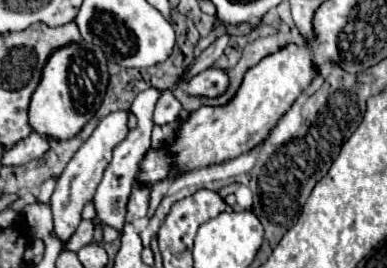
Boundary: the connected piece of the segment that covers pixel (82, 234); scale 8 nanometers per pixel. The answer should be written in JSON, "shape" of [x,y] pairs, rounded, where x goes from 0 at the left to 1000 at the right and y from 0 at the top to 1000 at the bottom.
{"shape":[[[209,821],[209,836],[204,836],[204,858],[194,866],[194,888],[183,888],[183,903],[173,903],[163,925],[168,933],[204,933],[204,925],[214,925],[220,910],[230,910],[235,896],[240,896],[240,828],[235,821]]]}

